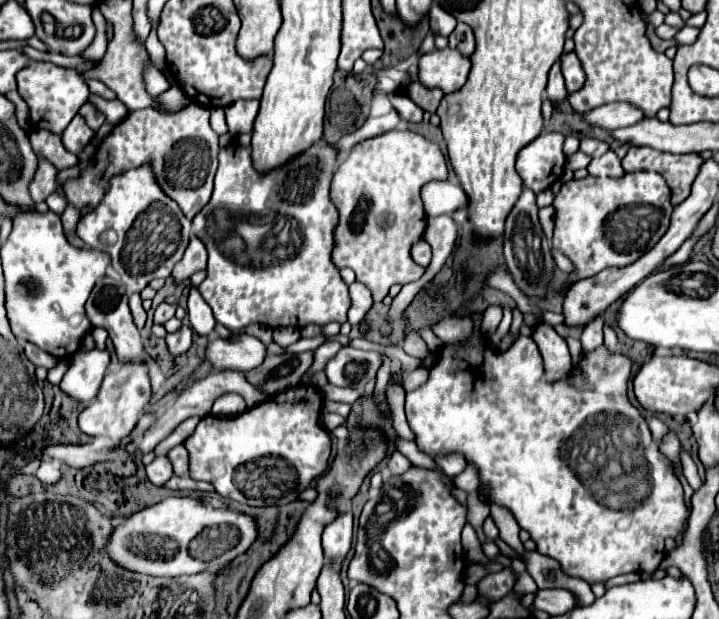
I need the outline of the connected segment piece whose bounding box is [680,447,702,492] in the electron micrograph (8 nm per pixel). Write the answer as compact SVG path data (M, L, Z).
M681 447L680 459L682 462L683 473L689 485L695 492L701 487L702 480L698 474L698 469L696 464L692 460L689 452L684 447Z

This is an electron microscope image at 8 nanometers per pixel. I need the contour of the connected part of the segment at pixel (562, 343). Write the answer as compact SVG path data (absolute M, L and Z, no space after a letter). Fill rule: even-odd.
M540 322L534 332L534 342L538 344L542 362L544 362L544 380L546 382L558 382L566 374L572 372L572 362L570 362L570 352L566 346L566 340L556 334L556 330Z

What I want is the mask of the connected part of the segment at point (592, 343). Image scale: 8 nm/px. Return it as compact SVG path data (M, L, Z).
M598 316L596 320L592 320L584 330L582 330L582 336L580 336L580 342L582 342L582 350L584 352L592 352L596 350L600 344L602 344L602 316Z

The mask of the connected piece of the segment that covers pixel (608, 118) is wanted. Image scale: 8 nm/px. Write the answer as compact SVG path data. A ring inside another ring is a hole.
M616 102L616 104L604 104L596 110L588 110L582 114L582 120L590 126L600 126L600 128L624 128L640 122L644 118L642 110L634 108L632 104L626 102Z

